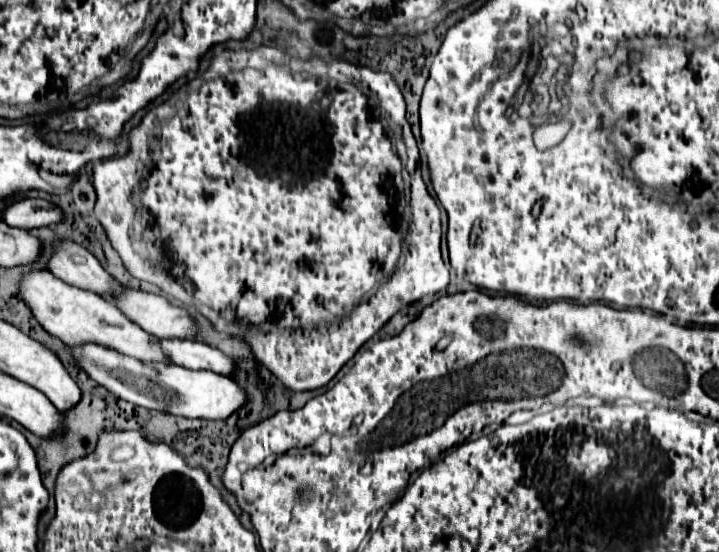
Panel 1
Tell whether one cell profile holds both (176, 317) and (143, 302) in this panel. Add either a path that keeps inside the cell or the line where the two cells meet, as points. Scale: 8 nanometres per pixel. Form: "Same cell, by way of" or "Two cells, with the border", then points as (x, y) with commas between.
Same cell, by way of (160, 308)

